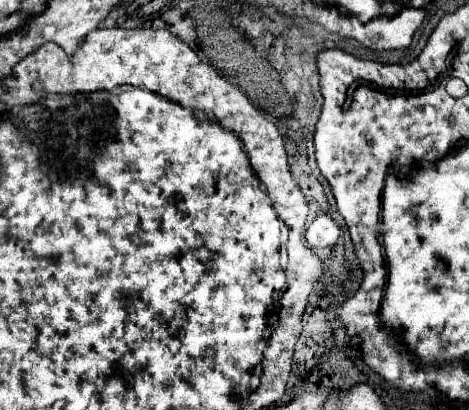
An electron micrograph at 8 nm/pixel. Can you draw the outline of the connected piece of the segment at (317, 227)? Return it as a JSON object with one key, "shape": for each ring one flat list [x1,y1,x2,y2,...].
{"shape":[[318,217,318,219,314,219,310,223,310,227,306,229,306,241,314,249,332,247,338,241,338,235,340,235,340,227,330,217]]}

